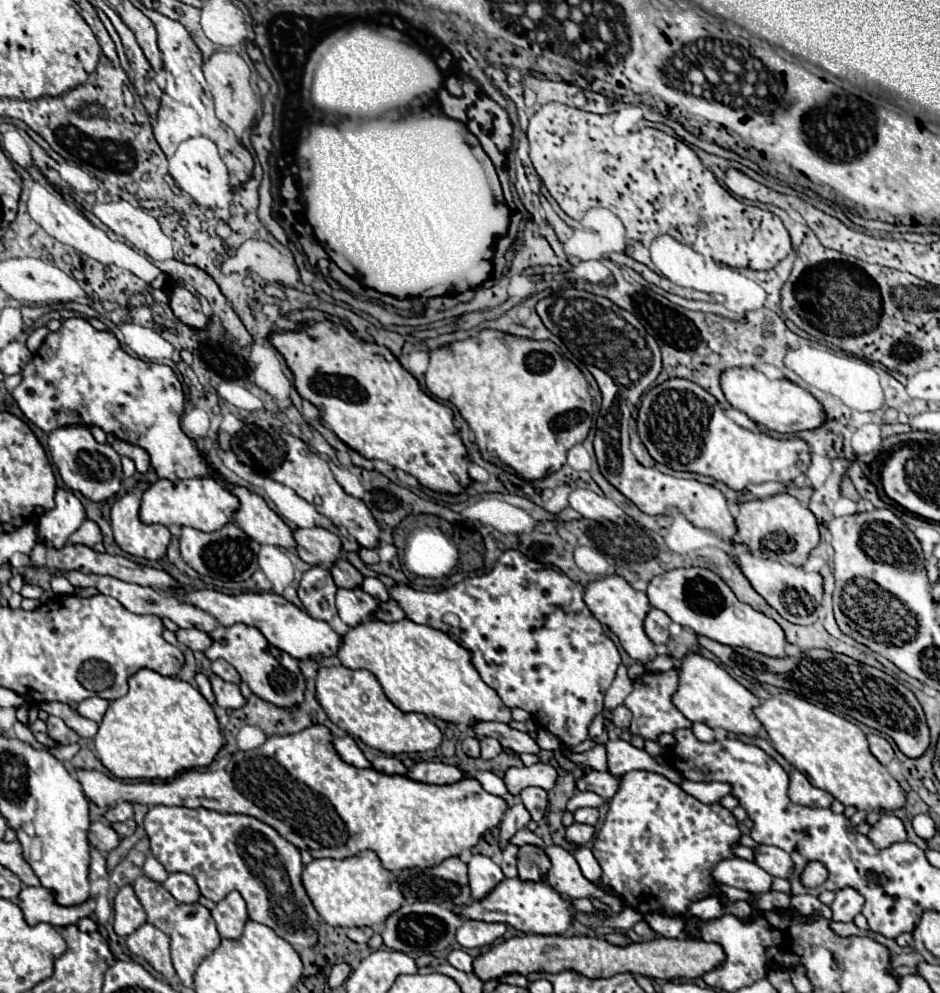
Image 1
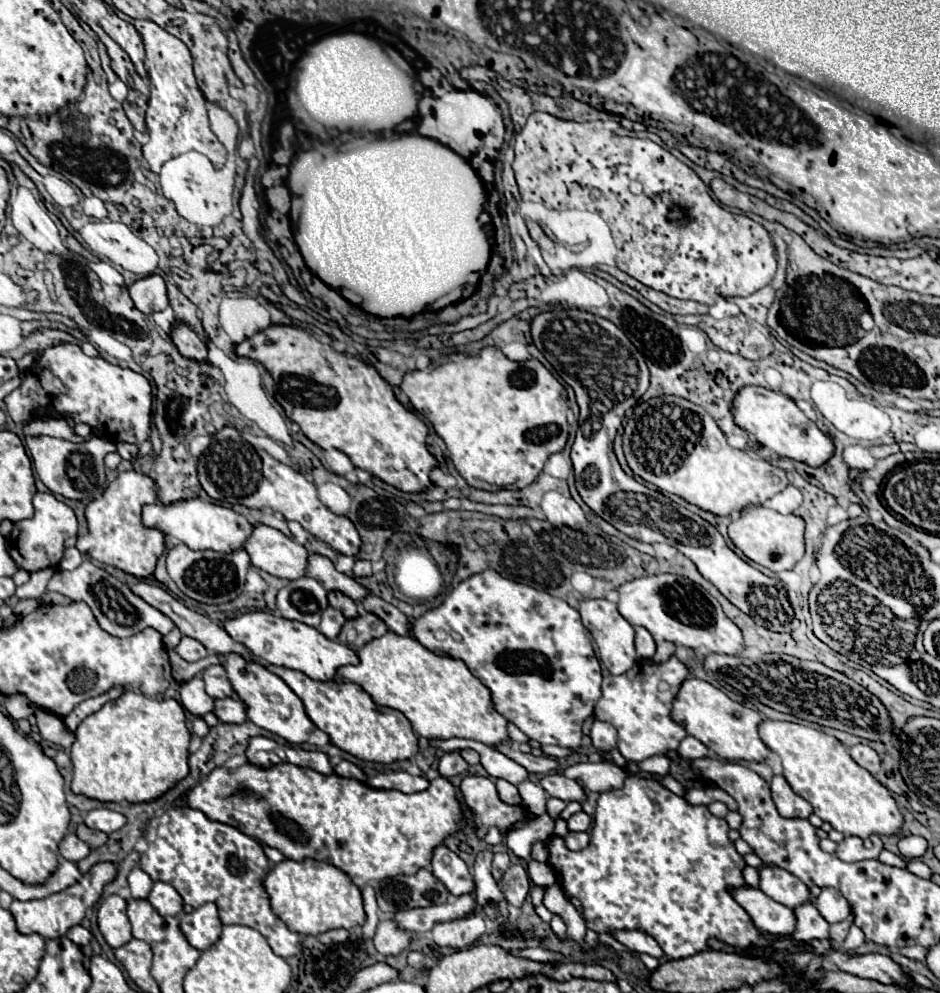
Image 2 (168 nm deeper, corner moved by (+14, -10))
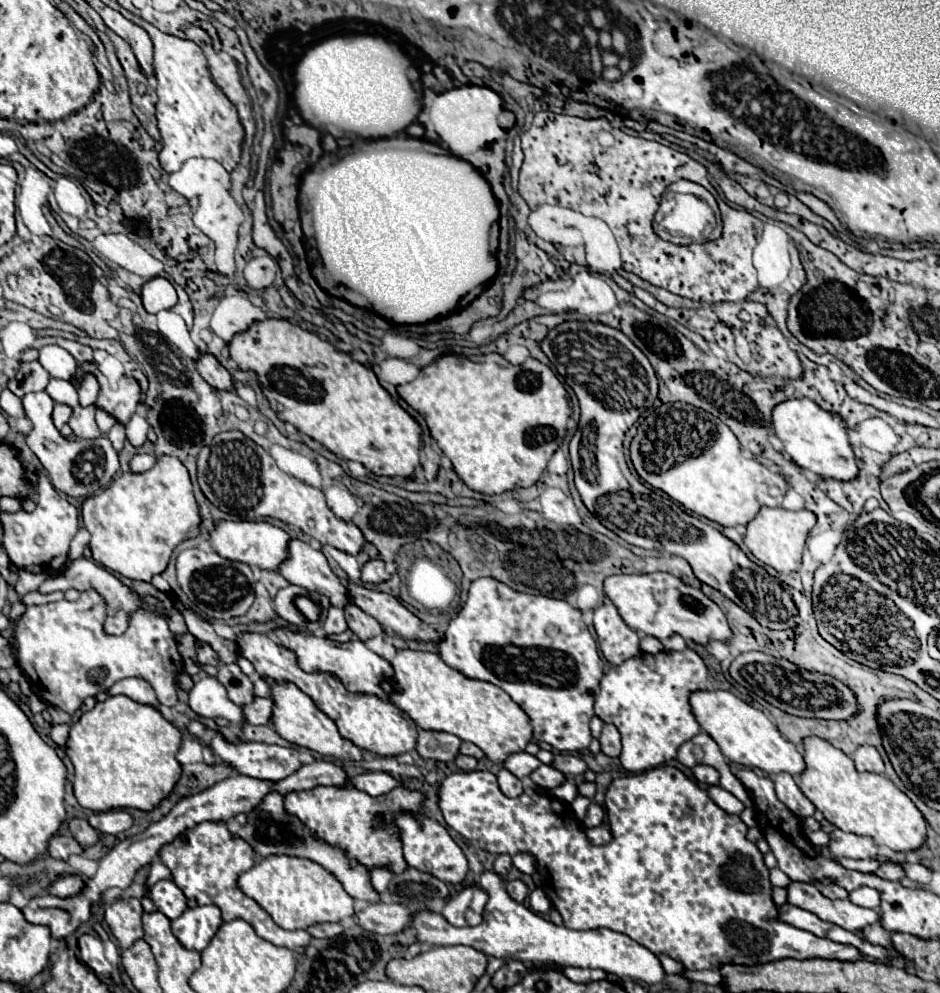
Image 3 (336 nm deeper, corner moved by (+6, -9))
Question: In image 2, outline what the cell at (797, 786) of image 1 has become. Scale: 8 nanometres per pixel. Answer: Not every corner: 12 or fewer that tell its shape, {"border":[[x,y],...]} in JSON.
{"border":[[782,775],[770,789],[782,817],[810,817],[810,803],[796,795]]}

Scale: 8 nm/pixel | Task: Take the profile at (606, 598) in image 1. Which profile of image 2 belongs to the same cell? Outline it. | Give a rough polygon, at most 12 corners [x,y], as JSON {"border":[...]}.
{"border":[[606,599],[580,601],[600,661],[614,675],[636,663],[634,629]]}

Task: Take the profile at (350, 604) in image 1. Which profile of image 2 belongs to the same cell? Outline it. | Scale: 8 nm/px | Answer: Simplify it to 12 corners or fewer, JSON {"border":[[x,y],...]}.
{"border":[[328,607],[322,613],[318,631],[328,639],[336,639],[344,615]]}

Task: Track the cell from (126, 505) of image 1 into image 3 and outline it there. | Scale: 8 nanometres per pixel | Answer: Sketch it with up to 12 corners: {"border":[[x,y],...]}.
{"border":[[174,456],[84,500],[92,558],[150,582],[200,522]]}

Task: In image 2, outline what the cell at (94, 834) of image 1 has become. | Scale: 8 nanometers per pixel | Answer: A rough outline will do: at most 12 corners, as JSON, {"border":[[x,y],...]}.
{"border":[[74,833],[58,845],[58,855],[66,861],[84,859],[90,847]]}

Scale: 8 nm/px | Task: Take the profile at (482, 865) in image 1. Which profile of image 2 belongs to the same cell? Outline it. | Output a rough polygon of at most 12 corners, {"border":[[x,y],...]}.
{"border":[[446,845],[432,851],[432,875],[454,895],[474,889],[466,863]]}

